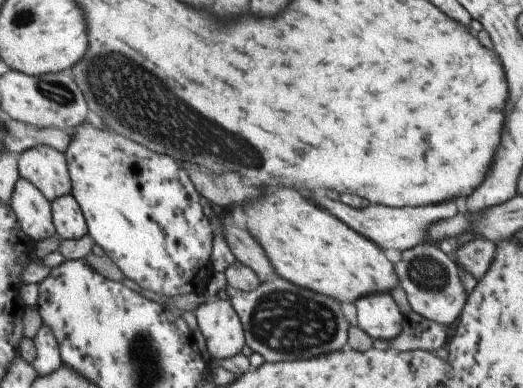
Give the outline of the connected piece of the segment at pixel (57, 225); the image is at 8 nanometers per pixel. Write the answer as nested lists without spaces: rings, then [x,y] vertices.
[[[70,193],[55,197],[50,202],[54,232],[61,239],[78,239],[87,233],[79,205]]]

